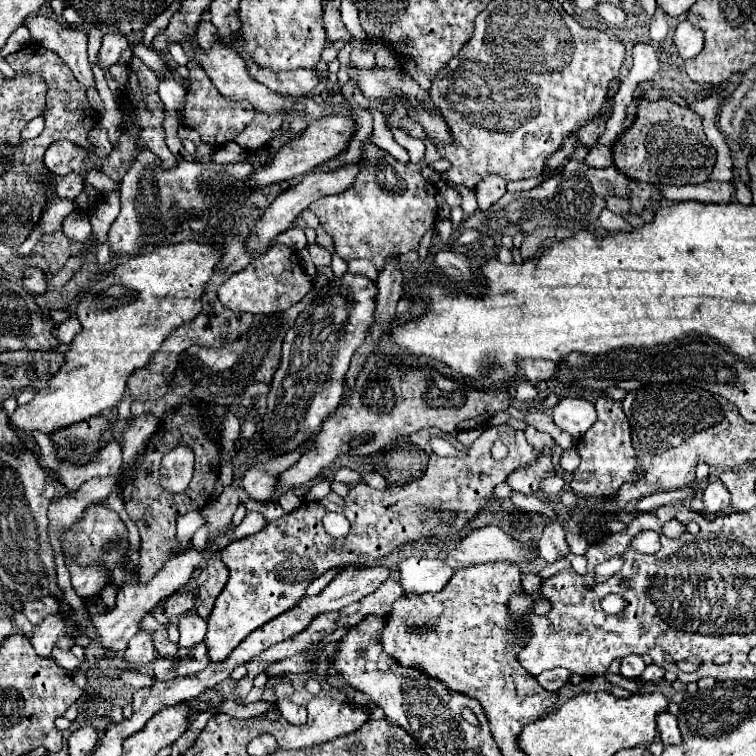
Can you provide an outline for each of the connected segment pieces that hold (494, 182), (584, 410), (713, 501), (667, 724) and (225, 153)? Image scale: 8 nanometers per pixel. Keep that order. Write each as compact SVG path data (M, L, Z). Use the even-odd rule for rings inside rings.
M488 174L480 180L480 184L476 186L476 196L478 196L478 208L480 210L488 210L498 198L502 198L506 194L506 180L496 176L496 174Z
M564 398L554 406L554 422L558 428L580 438L596 422L594 404L584 398Z
M720 480L716 482L710 482L706 488L704 488L704 496L702 496L702 502L704 502L704 510L706 512L722 512L730 506L730 494L728 490L724 488L724 484Z
M660 712L660 716L656 718L658 724L658 732L660 732L660 740L664 744L680 744L682 736L678 730L678 722L670 712Z
M232 141L213 152L211 160L215 163L227 164L244 161L246 156L246 152L236 142Z

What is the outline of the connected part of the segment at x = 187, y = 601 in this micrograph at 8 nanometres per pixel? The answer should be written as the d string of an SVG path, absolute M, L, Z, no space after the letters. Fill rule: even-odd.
M178 590L176 594L172 594L166 604L164 610L168 616L182 616L190 610L194 610L194 602L196 602L196 594L188 592L188 590Z

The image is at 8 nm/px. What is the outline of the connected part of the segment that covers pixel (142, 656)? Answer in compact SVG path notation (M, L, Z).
M138 632L130 644L128 644L128 650L124 652L124 658L130 662L130 666L134 668L144 668L146 664L150 664L154 658L156 658L156 648L152 644L152 636L150 634L142 634Z

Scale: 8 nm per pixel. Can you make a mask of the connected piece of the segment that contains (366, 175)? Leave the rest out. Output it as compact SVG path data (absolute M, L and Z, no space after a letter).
M413 116L401 119L400 124L409 135L421 139L426 145L425 156L421 161L404 164L372 142L364 142L362 158L358 162L360 170L354 184L344 192L322 197L310 206L324 230L334 238L336 254L346 262L354 258L366 258L380 270L388 256L418 250L422 236L436 224L436 188L422 178L420 168L442 157Z

